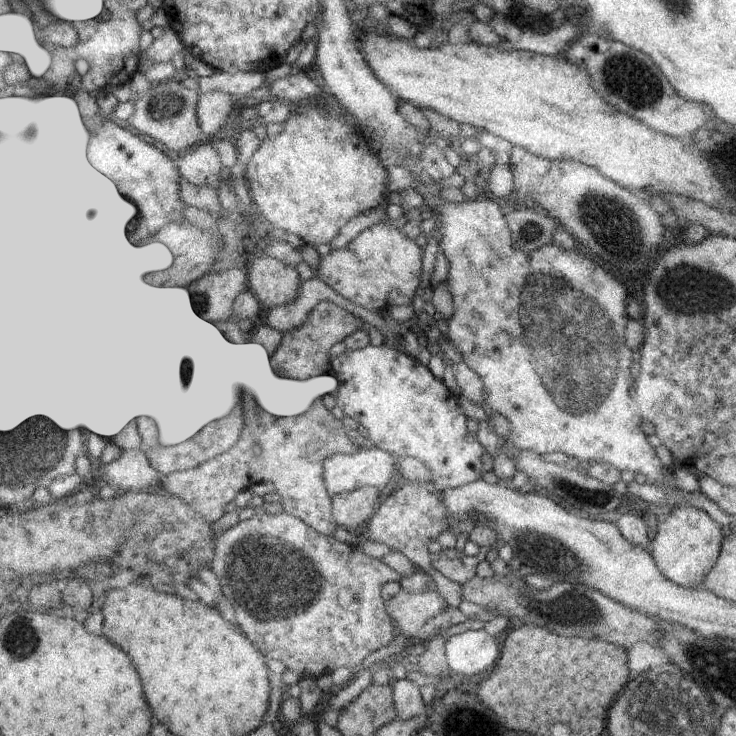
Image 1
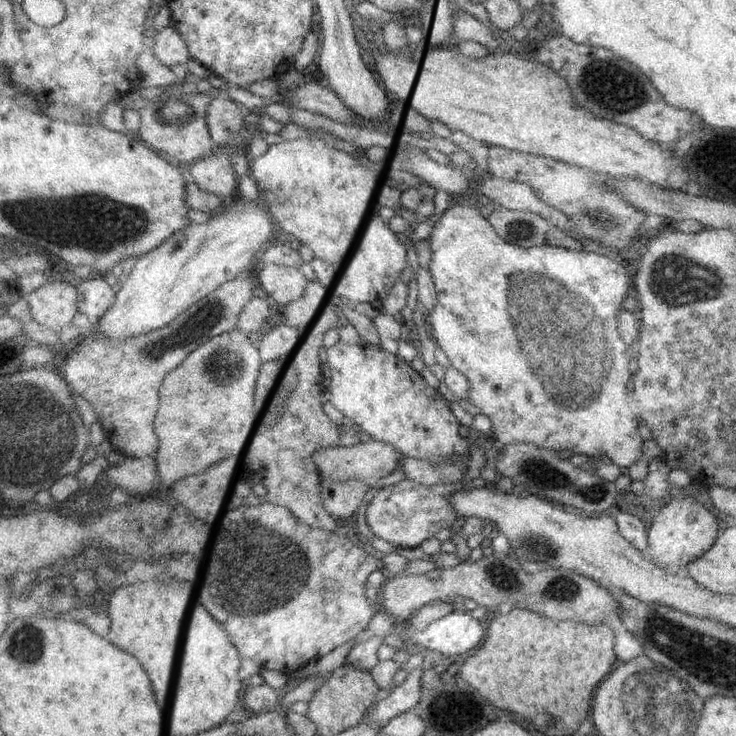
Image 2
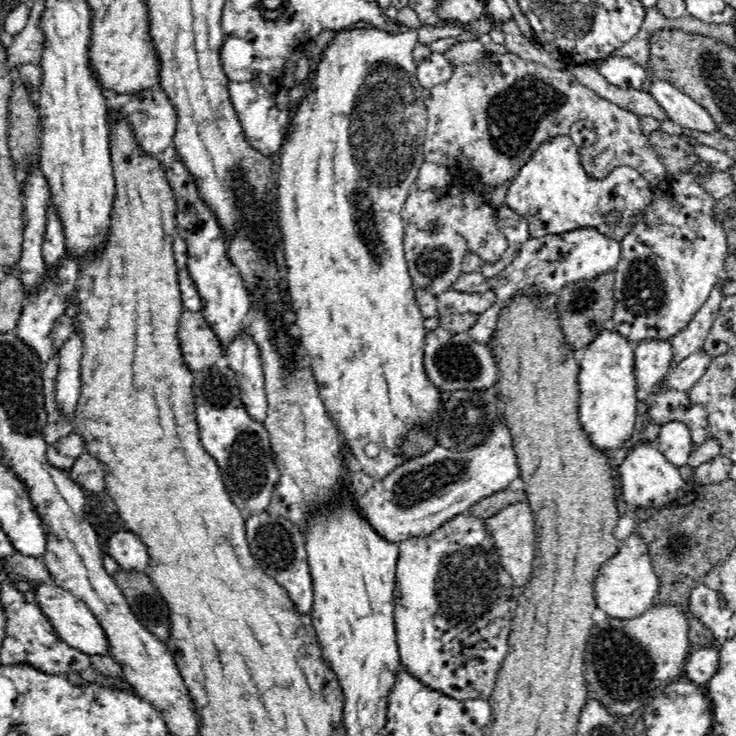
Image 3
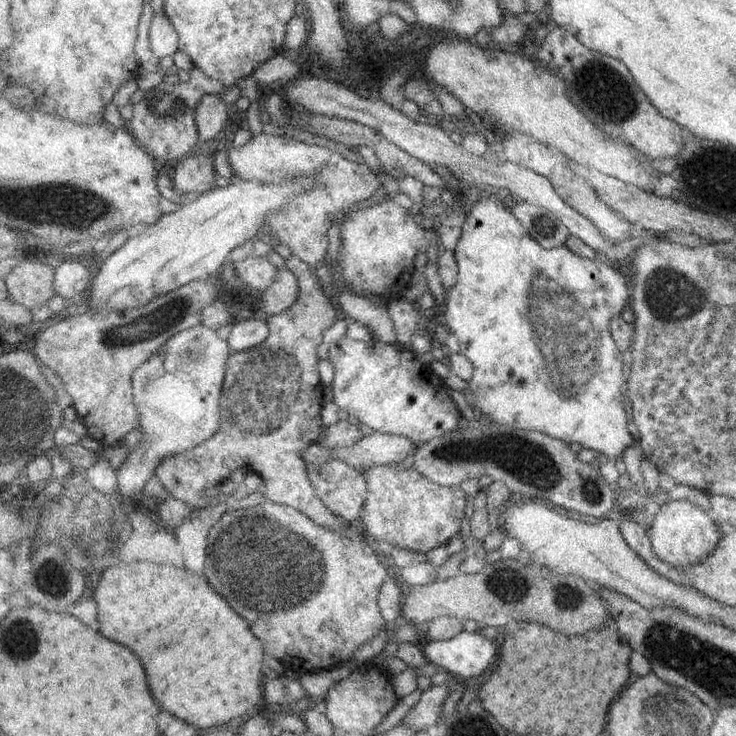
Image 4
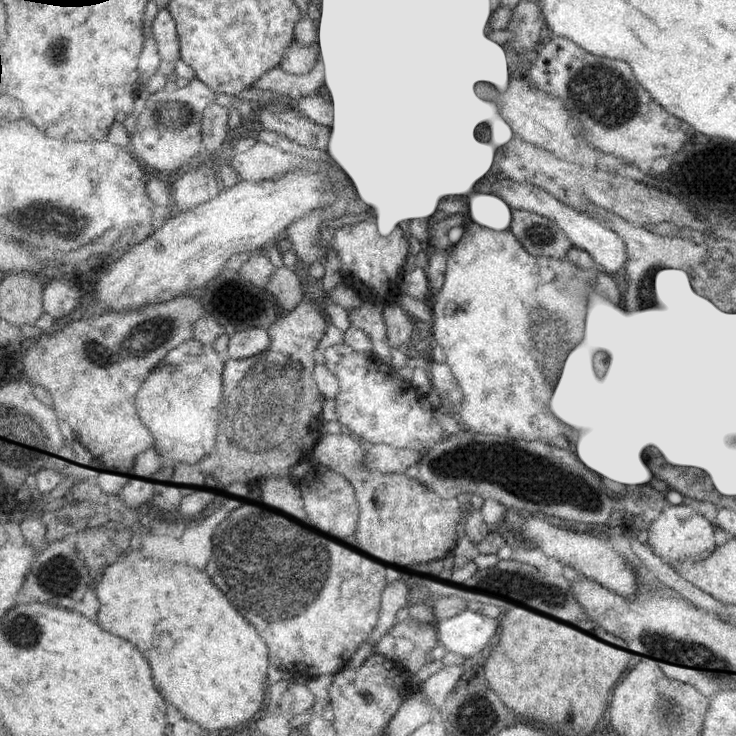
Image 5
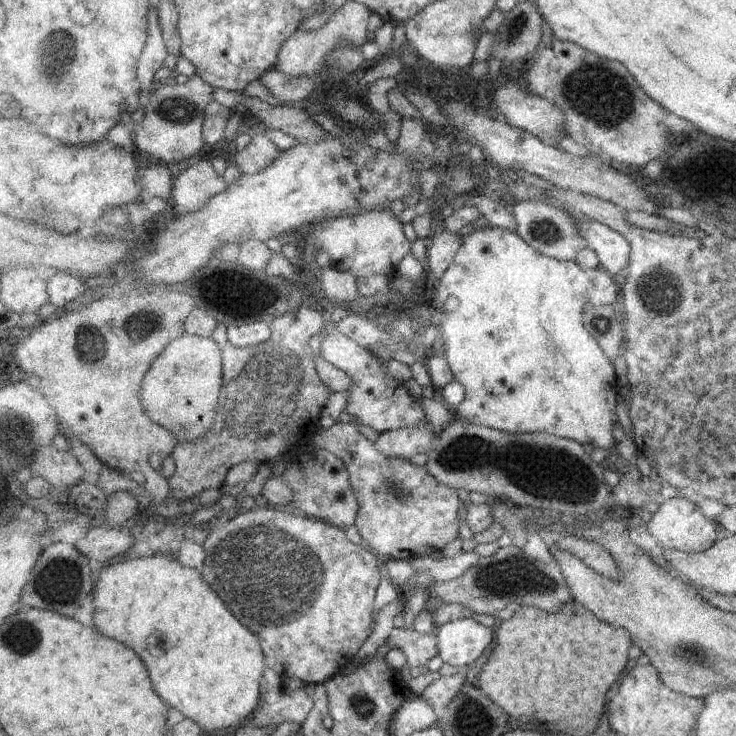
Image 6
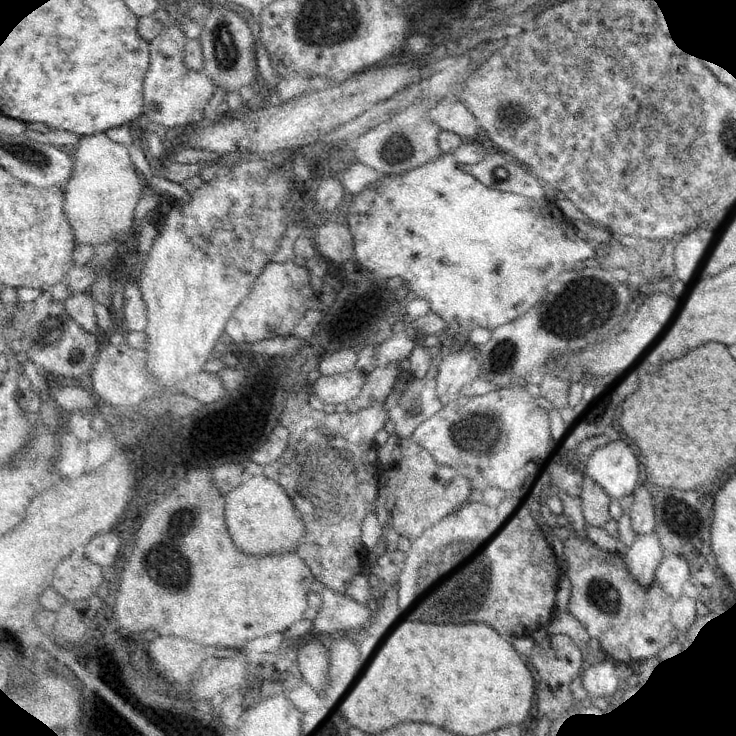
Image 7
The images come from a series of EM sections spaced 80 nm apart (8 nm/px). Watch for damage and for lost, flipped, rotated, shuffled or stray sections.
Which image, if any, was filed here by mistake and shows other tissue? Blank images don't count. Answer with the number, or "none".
3

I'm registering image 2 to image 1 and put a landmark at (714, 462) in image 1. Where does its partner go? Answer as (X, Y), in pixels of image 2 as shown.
(715, 457)

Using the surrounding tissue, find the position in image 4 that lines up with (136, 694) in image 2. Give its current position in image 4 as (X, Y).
(128, 687)

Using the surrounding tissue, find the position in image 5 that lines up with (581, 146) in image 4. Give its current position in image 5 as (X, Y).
(582, 150)

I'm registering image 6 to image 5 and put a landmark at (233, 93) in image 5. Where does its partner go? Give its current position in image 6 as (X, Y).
(234, 89)

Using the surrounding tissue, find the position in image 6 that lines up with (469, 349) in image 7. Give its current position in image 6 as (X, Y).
(444, 423)

